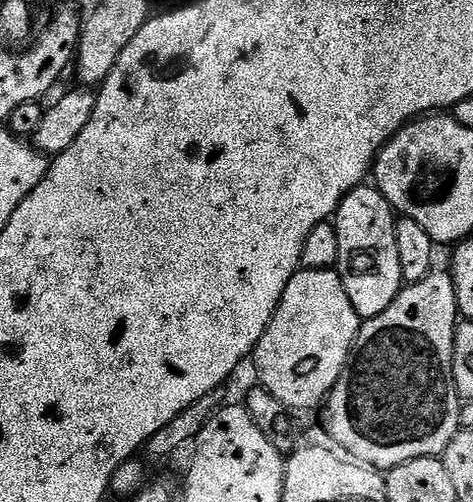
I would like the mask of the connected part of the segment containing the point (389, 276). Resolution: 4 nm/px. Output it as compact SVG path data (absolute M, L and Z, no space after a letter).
M375 186L350 190L336 208L334 223L338 234L338 258L335 271L344 279L350 306L354 306L361 321L382 314L382 310L386 310L405 287L402 262L398 262L397 219L390 202Z

